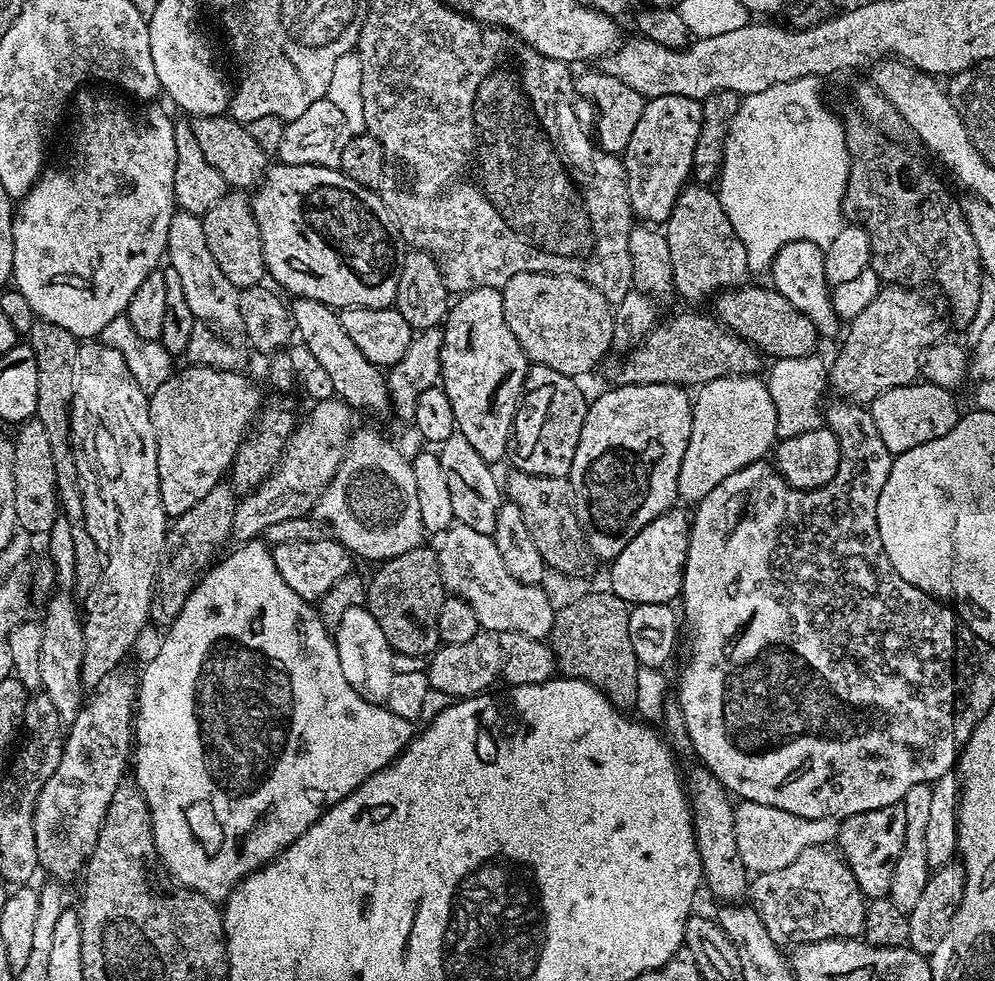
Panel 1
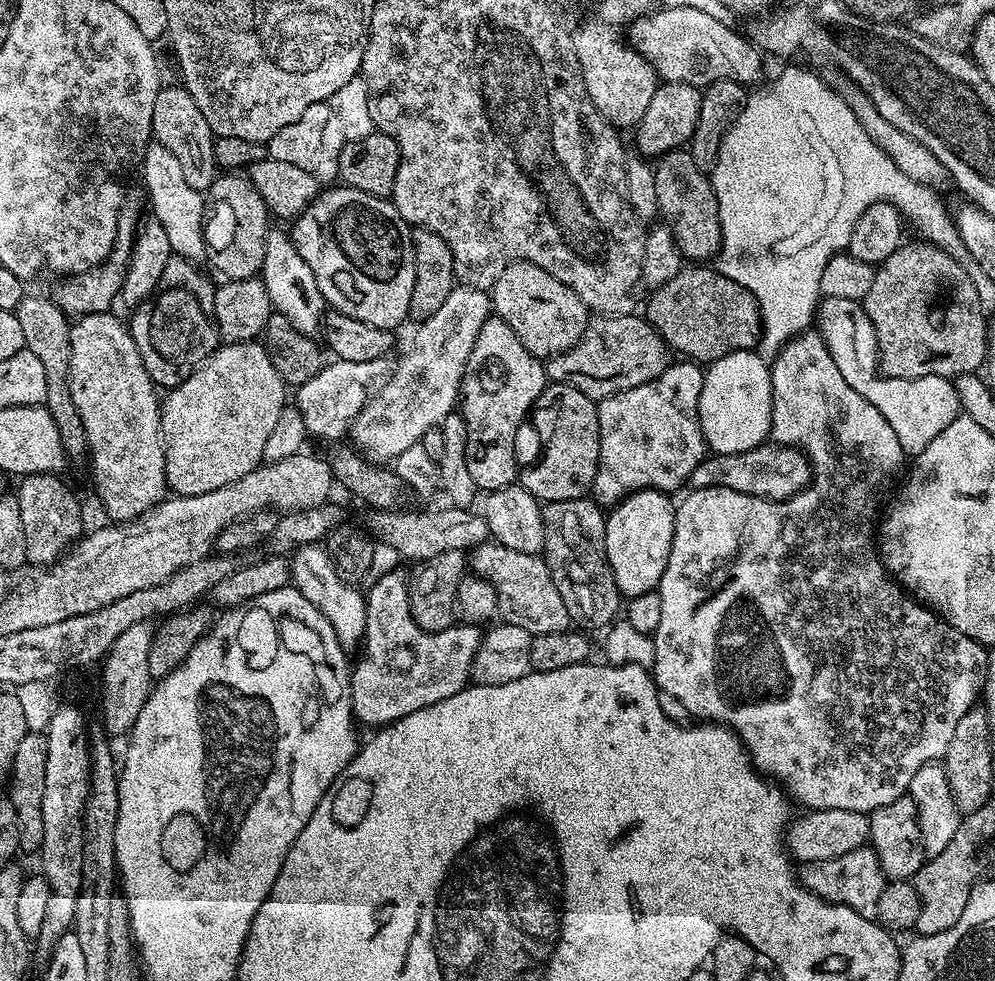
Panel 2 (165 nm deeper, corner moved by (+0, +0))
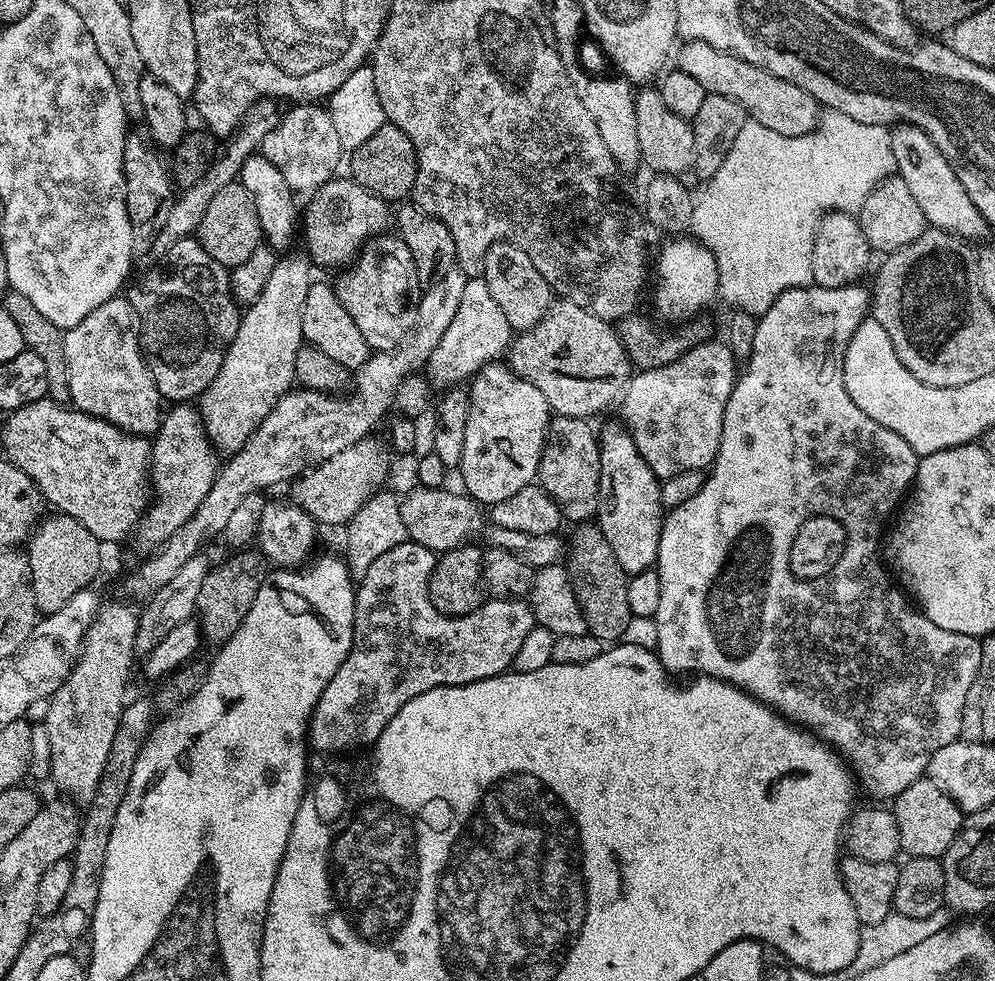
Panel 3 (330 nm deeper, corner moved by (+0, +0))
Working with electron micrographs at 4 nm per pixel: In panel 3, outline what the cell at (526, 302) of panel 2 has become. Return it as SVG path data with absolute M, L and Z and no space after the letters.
M501 242L490 246L484 256L482 279L486 286L490 286L490 295L494 302L498 302L502 314L506 314L506 322L513 330L534 327L554 301L552 287L548 285L546 278L542 278L542 274L538 274L538 266L534 266L526 253L513 244Z

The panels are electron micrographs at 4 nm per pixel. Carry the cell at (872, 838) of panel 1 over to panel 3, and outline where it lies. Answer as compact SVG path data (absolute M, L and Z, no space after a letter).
M918 778L906 786L890 804L890 811L898 824L898 838L900 839L901 853L909 857L921 856L922 858L940 858L954 842L954 838L964 827L965 813L959 806L934 782L927 778Z

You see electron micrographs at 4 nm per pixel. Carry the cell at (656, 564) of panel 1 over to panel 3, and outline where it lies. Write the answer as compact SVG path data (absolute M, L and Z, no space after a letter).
M623 423L608 424L598 432L600 441L600 511L598 523L606 542L610 542L610 550L614 550L614 558L618 558L618 566L629 574L641 572L653 567L660 558L660 539L662 526L666 519L666 509L660 497L661 481L646 466L646 458L638 454L638 446L634 446L634 438Z

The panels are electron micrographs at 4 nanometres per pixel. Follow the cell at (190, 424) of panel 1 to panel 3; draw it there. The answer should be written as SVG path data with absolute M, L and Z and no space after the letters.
M292 255L277 259L262 294L243 309L238 334L234 334L234 342L226 350L222 370L198 398L200 421L217 453L242 450L266 414L296 384L294 358L298 358L298 350L304 344L302 302L306 302L306 290L314 282L314 265L307 255Z

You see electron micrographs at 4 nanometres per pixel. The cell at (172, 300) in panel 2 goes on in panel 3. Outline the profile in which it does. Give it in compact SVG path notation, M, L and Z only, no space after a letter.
M199 239L174 242L174 246L170 246L170 250L159 256L155 263L132 289L127 289L126 299L131 302L136 315L140 351L144 353L144 361L161 397L168 402L192 402L208 389L210 382L214 382L218 370L222 370L226 350L230 342L234 342L234 334L238 334L242 308L232 297L229 269L214 262Z

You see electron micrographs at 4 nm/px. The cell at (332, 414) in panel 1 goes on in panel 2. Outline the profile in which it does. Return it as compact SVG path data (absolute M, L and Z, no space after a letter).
M457 286L453 288L450 298L436 311L429 320L423 321L412 340L412 349L391 369L390 375L379 385L378 391L352 423L350 440L358 446L365 460L371 462L392 462L404 450L421 443L426 430L437 427L457 407L460 394L460 383L466 370L466 362L470 358L470 350L474 350L474 338L478 338L478 330L490 315L490 296L477 288Z

